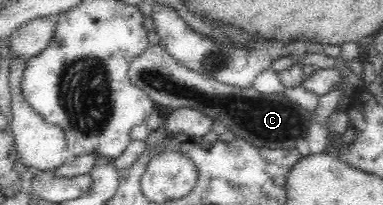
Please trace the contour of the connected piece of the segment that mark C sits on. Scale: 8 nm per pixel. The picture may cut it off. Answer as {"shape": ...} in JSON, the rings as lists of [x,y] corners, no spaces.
{"shape":[[[149,45],[146,51],[130,62],[128,79],[160,107],[197,109],[210,116],[212,121],[221,121],[226,131],[232,132],[235,138],[242,138],[261,150],[296,147],[298,139],[307,137],[311,124],[310,112],[290,101],[285,93],[264,94],[254,86],[242,88],[204,77],[180,65],[159,45]]]}

